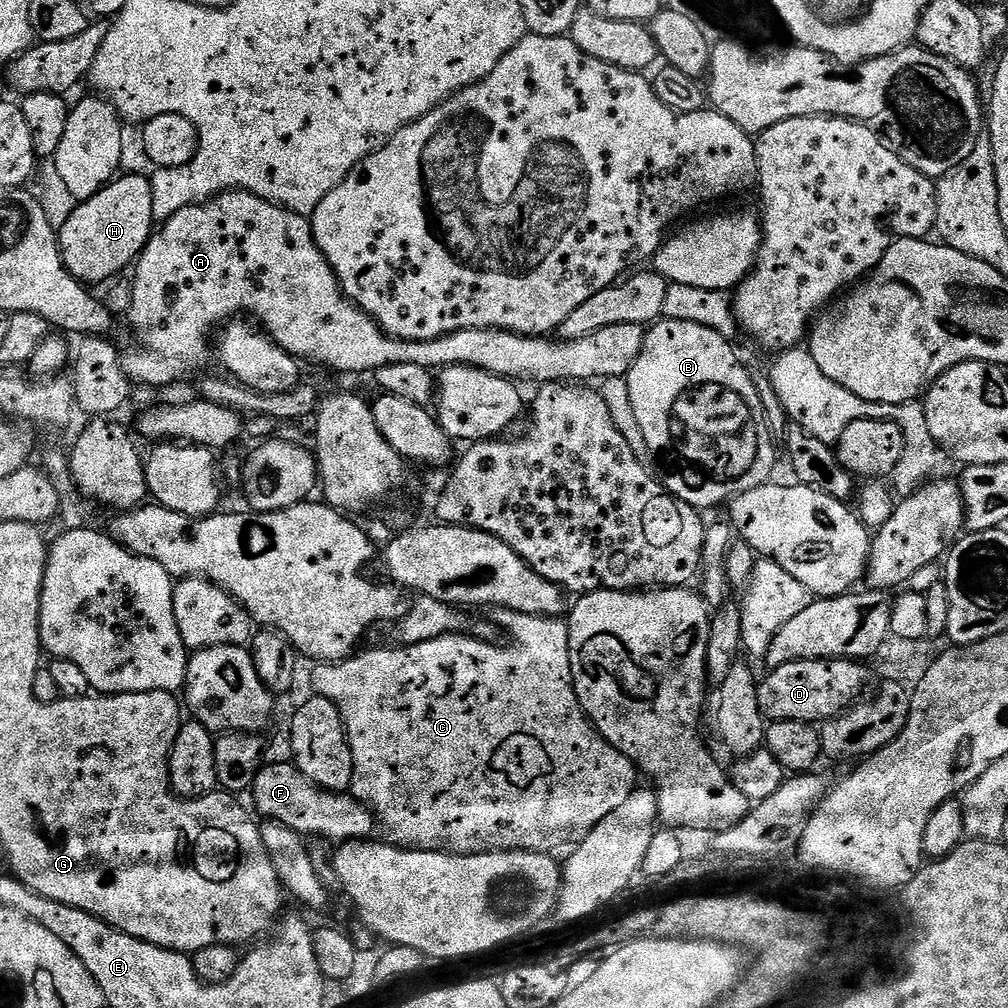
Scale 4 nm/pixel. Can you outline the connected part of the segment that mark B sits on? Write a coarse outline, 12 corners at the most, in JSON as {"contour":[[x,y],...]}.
{"contour":[[661,318],[626,377],[664,489],[705,510],[773,479],[733,341]]}

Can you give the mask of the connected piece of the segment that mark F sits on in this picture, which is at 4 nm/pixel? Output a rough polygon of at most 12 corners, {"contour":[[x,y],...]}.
{"contour":[[291,762],[251,781],[255,811],[305,838],[366,840],[375,816]]}

